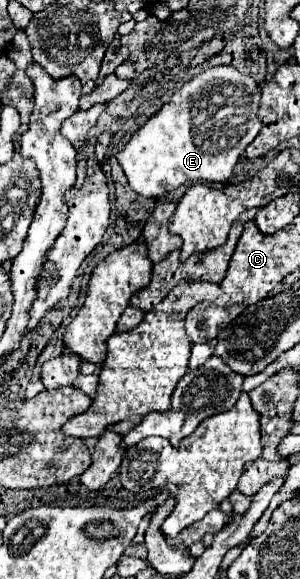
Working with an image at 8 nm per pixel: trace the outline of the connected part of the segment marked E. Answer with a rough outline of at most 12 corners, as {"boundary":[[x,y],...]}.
{"boundary":[[188,80],[116,158],[158,198],[226,182],[260,134],[260,84]]}

